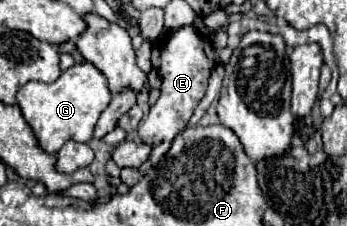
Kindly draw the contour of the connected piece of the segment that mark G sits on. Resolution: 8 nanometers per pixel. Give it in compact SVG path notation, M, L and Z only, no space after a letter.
M84 61L66 69L54 83L38 83L38 81L26 83L18 91L16 99L40 147L46 153L58 153L60 147L70 139L82 143L88 143L92 139L96 121L102 115L102 111L110 105L112 95L108 91L106 77L92 63Z

